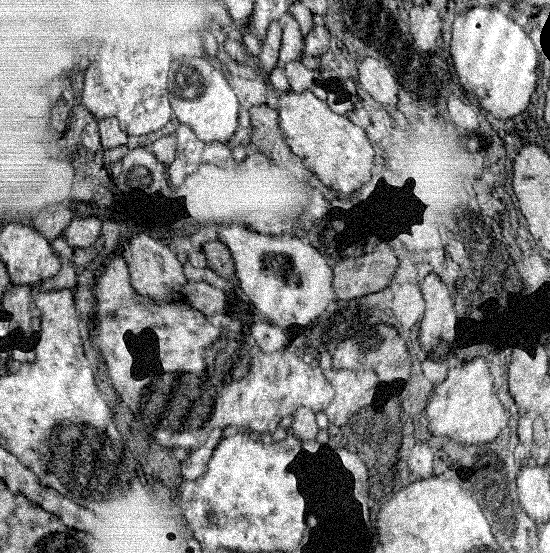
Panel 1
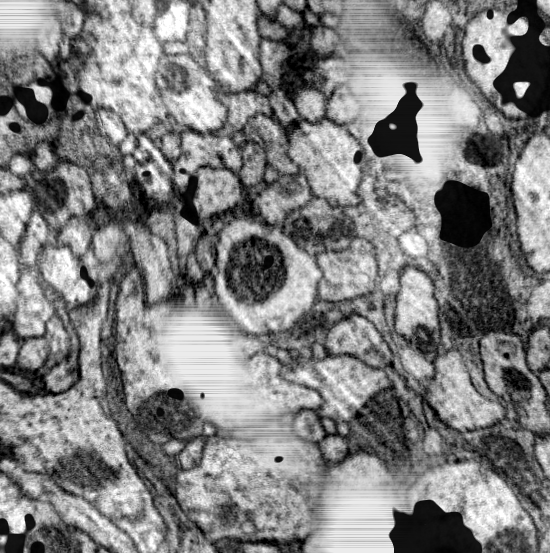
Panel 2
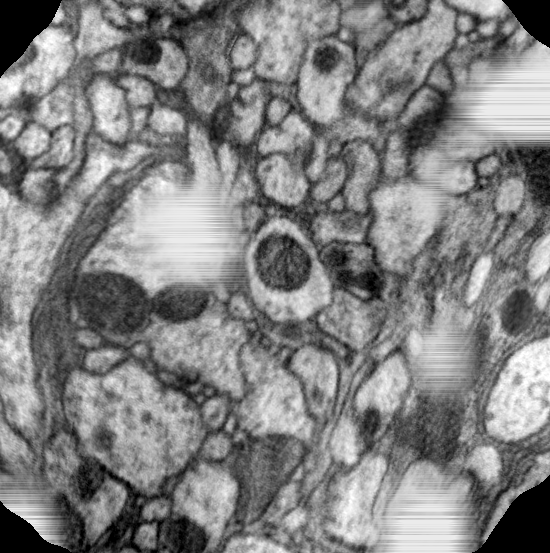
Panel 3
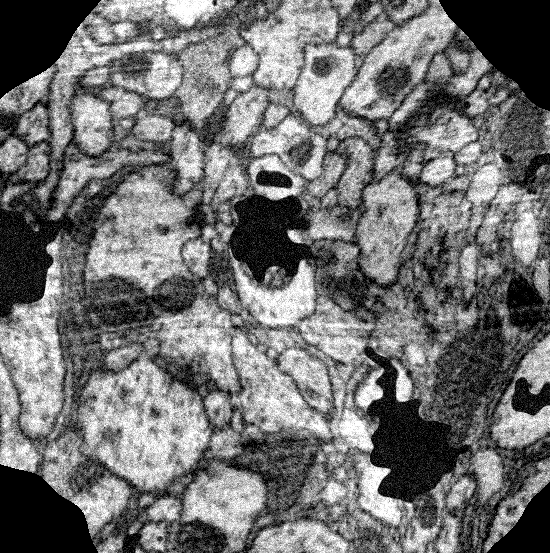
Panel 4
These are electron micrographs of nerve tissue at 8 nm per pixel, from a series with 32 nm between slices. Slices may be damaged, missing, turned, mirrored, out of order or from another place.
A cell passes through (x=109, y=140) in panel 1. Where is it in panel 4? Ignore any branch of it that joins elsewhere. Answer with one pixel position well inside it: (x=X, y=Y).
(x=243, y=61)

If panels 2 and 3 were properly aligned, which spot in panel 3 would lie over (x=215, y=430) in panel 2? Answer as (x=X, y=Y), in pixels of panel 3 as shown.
(x=143, y=354)

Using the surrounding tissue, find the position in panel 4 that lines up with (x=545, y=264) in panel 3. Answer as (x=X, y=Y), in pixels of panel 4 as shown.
(x=531, y=248)

